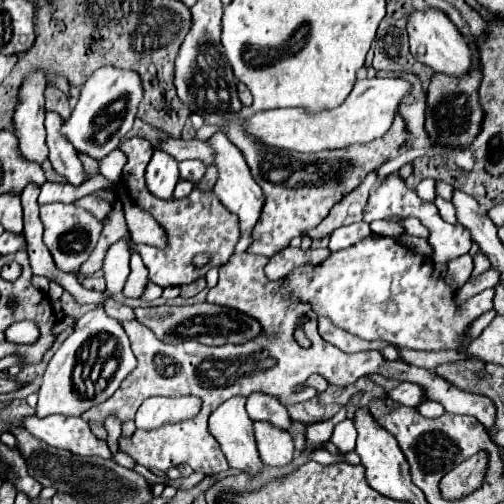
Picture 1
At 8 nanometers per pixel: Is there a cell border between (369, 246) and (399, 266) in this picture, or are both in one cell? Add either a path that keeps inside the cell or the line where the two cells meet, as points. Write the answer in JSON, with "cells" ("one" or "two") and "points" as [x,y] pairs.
{"cells":"one","points":[[397,267]]}

